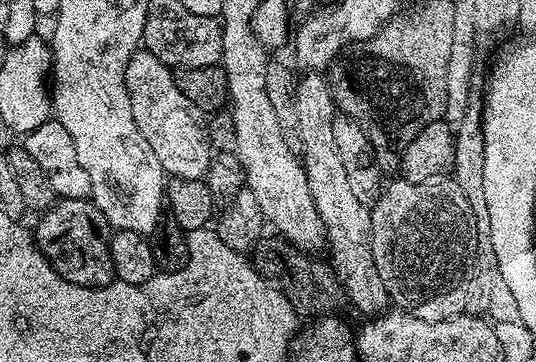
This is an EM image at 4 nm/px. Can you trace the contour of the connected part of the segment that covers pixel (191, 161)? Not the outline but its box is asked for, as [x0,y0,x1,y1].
[124,48,213,179]

